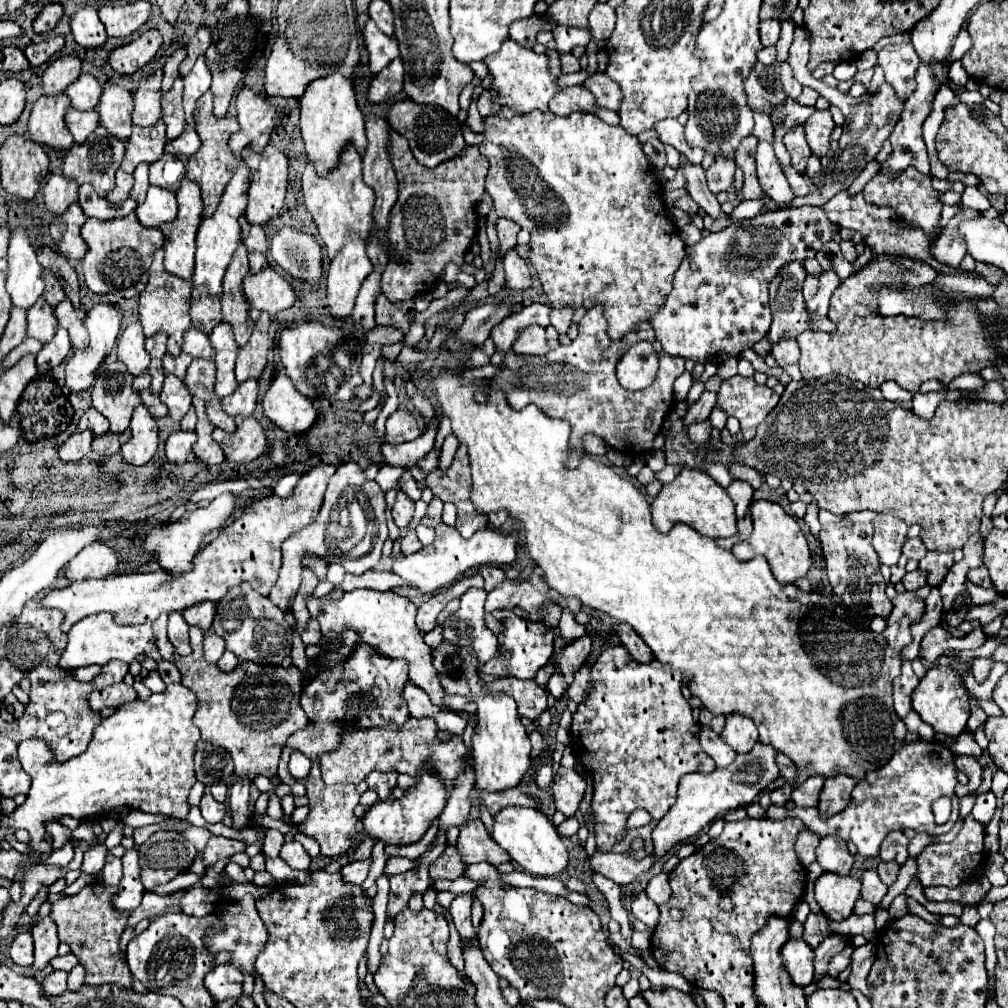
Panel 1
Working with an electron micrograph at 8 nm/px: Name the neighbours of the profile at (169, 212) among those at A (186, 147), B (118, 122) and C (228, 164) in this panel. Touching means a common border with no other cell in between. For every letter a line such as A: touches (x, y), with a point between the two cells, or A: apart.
A: apart
B: apart
C: apart

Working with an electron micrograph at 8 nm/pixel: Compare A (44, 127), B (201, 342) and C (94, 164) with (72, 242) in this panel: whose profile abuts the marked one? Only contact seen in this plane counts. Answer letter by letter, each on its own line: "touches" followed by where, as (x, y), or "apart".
A: apart
B: apart
C: apart

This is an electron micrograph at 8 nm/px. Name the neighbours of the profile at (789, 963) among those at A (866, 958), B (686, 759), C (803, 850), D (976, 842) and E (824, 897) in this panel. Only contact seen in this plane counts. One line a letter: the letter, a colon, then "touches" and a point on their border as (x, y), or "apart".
A: apart
B: apart
C: apart
D: apart
E: apart

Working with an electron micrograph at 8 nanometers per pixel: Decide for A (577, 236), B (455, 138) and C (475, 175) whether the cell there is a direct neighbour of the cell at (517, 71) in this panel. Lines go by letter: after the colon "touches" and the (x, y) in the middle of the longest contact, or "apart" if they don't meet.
A: touches (528, 112)
B: apart
C: apart

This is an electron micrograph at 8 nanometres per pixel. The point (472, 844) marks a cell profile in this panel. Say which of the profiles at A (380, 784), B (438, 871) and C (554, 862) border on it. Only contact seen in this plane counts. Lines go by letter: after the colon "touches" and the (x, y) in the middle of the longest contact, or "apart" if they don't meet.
A: apart
B: touches (460, 856)
C: touches (500, 846)

